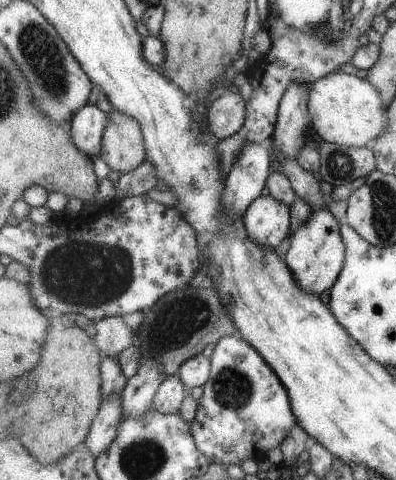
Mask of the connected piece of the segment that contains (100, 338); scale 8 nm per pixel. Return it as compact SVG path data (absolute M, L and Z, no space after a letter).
M110 316L95 322L96 341L101 351L107 356L120 357L135 343L133 331L122 316Z

